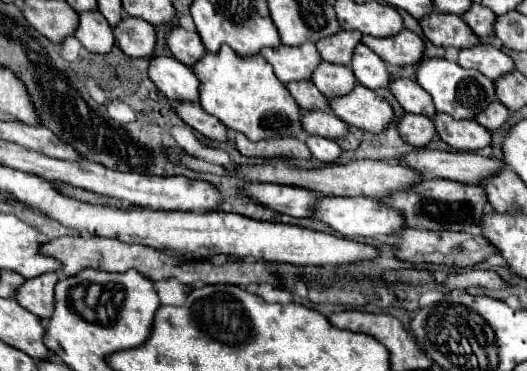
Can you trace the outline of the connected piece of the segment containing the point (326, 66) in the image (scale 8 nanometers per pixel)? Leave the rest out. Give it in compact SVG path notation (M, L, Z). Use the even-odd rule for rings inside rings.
M321 62L315 72L311 74L311 82L319 88L319 92L327 98L347 94L355 86L355 76L351 76L349 66L341 64L331 64L331 62Z

